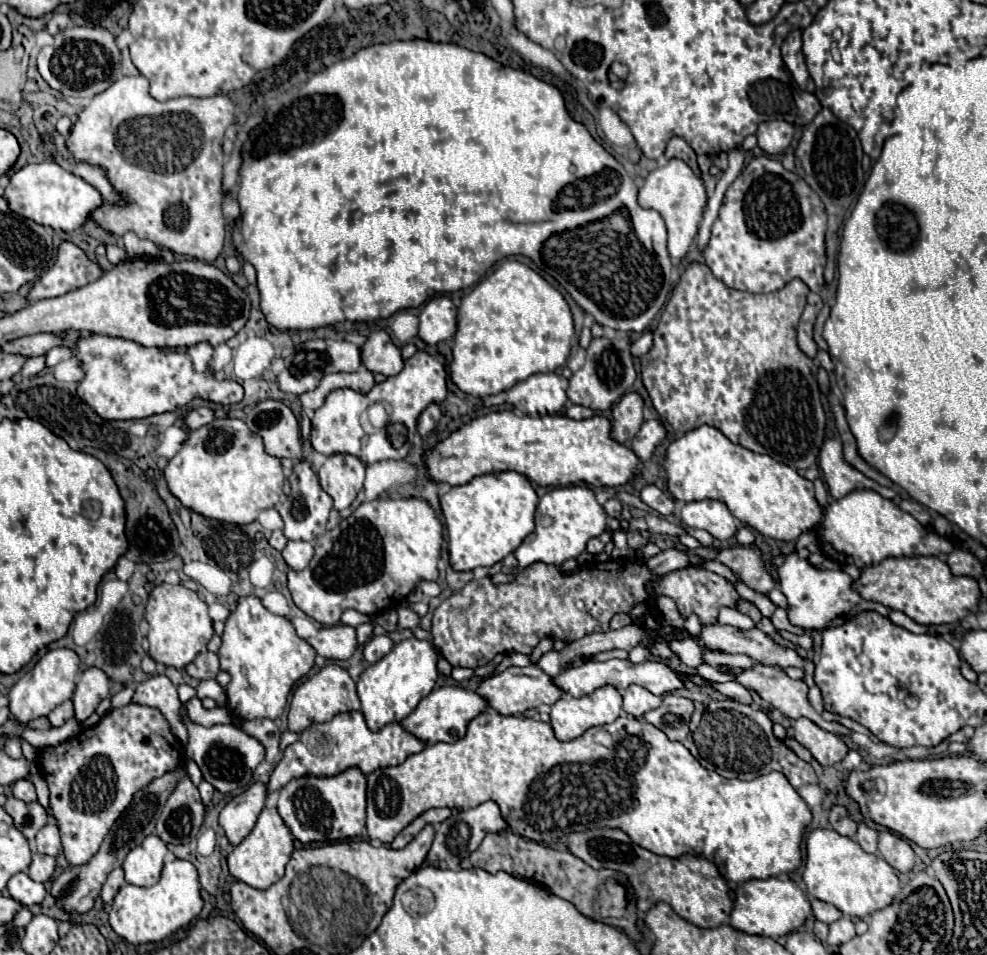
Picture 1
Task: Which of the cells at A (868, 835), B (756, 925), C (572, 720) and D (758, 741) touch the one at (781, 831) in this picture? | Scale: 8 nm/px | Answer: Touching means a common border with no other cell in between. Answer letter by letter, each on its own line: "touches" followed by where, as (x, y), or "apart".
A: apart
B: touches (760, 879)
C: touches (583, 733)
D: touches (743, 779)

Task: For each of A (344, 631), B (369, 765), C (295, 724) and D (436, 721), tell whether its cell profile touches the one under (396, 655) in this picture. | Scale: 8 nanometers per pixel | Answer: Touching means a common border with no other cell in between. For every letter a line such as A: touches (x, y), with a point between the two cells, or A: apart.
A: apart
B: touches (380, 728)
C: touches (358, 695)
D: touches (416, 706)

